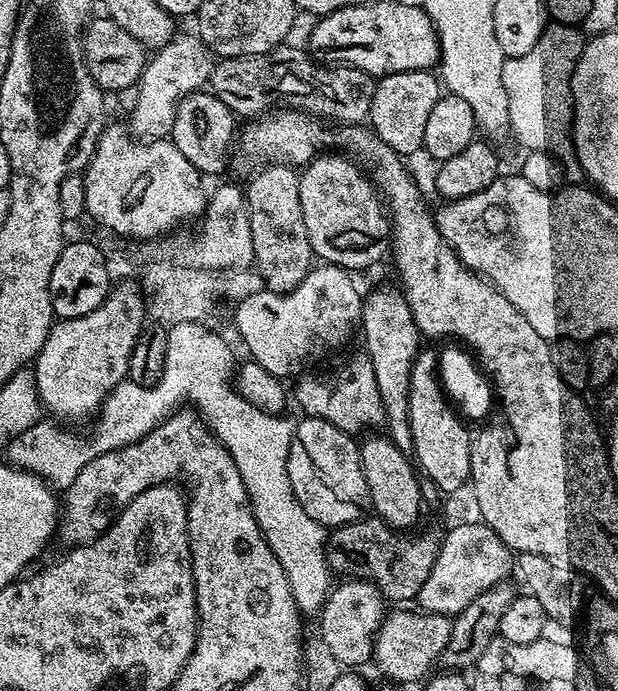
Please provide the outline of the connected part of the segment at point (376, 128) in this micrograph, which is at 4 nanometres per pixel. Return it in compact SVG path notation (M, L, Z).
M406 70L381 76L375 81L367 123L375 136L386 142L390 150L399 152L401 157L408 158L411 152L419 153L423 149L426 118L430 116L434 102L442 95L441 81L432 75L428 70Z

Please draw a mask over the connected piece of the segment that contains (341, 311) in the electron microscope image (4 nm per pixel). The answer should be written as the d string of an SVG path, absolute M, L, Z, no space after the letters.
M320 262L288 292L250 294L239 301L235 305L236 332L248 347L247 355L270 374L296 378L308 366L304 364L343 349L361 323L362 292L356 289L352 276L349 269Z

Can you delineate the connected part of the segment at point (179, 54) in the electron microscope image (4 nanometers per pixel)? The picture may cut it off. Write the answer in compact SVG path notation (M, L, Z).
M196 34L180 35L173 35L168 43L155 49L147 57L144 73L135 85L136 101L132 104L132 124L130 123L130 128L137 137L171 137L176 103L186 94L199 92L208 84L208 76L212 73L214 63L208 48Z

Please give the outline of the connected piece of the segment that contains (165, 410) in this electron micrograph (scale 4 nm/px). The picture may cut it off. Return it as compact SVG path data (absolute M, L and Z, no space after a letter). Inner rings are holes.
M188 321L168 328L166 366L162 370L162 378L149 388L138 386L127 378L113 388L98 409L100 433L97 436L83 440L72 432L63 432L58 425L51 424L56 422L44 418L30 430L22 430L18 438L7 444L7 463L42 477L53 489L63 490L74 482L78 470L82 470L86 462L140 440L161 424L165 416L177 411L179 404L176 403L185 396L208 431L222 441L230 458L234 458L234 466L238 466L238 474L252 503L254 518L264 531L270 550L274 550L278 562L282 562L282 570L286 570L297 608L304 614L319 613L330 591L330 573L324 557L326 529L302 510L302 502L298 502L298 498L294 498L294 490L290 490L286 462L290 454L293 421L288 421L284 414L266 414L258 410L258 406L250 406L250 402L240 396L230 383L234 372L232 348L206 325Z

